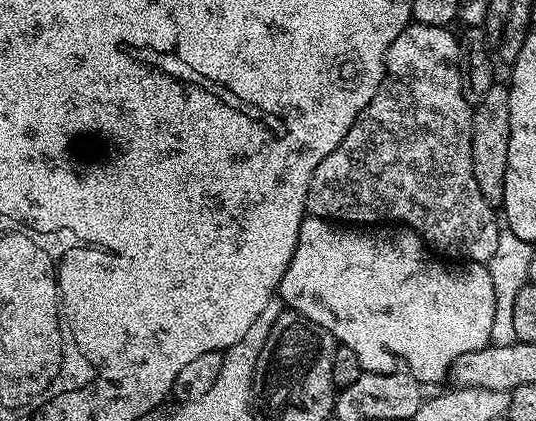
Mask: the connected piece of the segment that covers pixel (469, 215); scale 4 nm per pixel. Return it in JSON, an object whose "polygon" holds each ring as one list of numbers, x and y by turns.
{"polygon":[[414,21,402,30,400,37,396,37,396,41,392,41,386,54,386,75,382,79,380,89,374,94,370,104,358,114,358,119,354,123,352,132,354,147,343,145,332,149,332,153,324,157,320,165,316,165,316,173,312,173,312,181,308,181,306,210,313,218,329,219,343,225,382,225,387,221,393,221,395,224,412,228,425,241,426,246,437,252,439,256,449,257,454,261,489,264,492,253,496,253,496,241,500,234,500,215,495,204,489,203,484,193,480,193,480,185,476,185,476,173,472,173,472,117,474,113,472,104,466,100,462,92,460,65,458,64,459,36,453,35,450,30,449,26,437,27]]}

